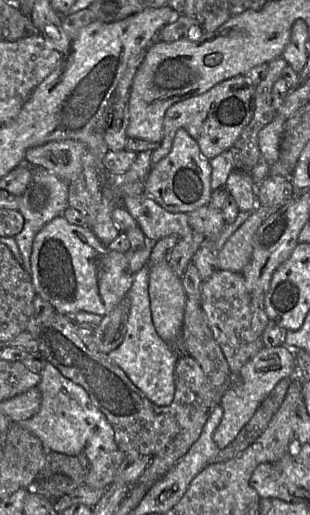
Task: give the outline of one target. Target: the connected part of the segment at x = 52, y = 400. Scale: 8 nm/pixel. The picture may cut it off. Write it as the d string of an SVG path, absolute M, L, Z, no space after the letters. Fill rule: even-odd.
M44 362L37 388L41 392L41 405L37 414L18 424L37 437L47 452L63 453L69 456L84 455L90 463L101 453L115 452L118 447L114 440L114 430L104 414L92 403L87 391L80 385L65 378L51 363Z

